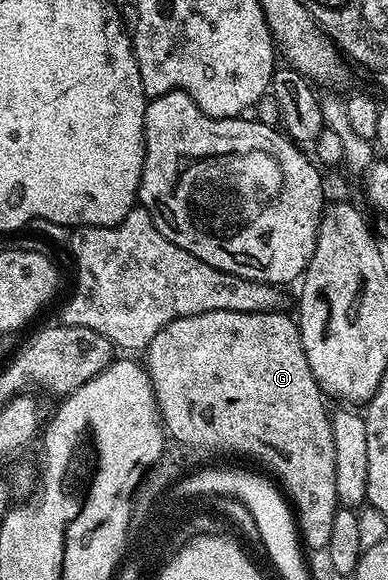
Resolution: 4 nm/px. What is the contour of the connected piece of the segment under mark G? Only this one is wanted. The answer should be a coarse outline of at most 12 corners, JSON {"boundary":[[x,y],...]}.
{"boundary":[[286,311],[144,350],[182,444],[251,457],[305,548],[340,508],[331,410]]}

